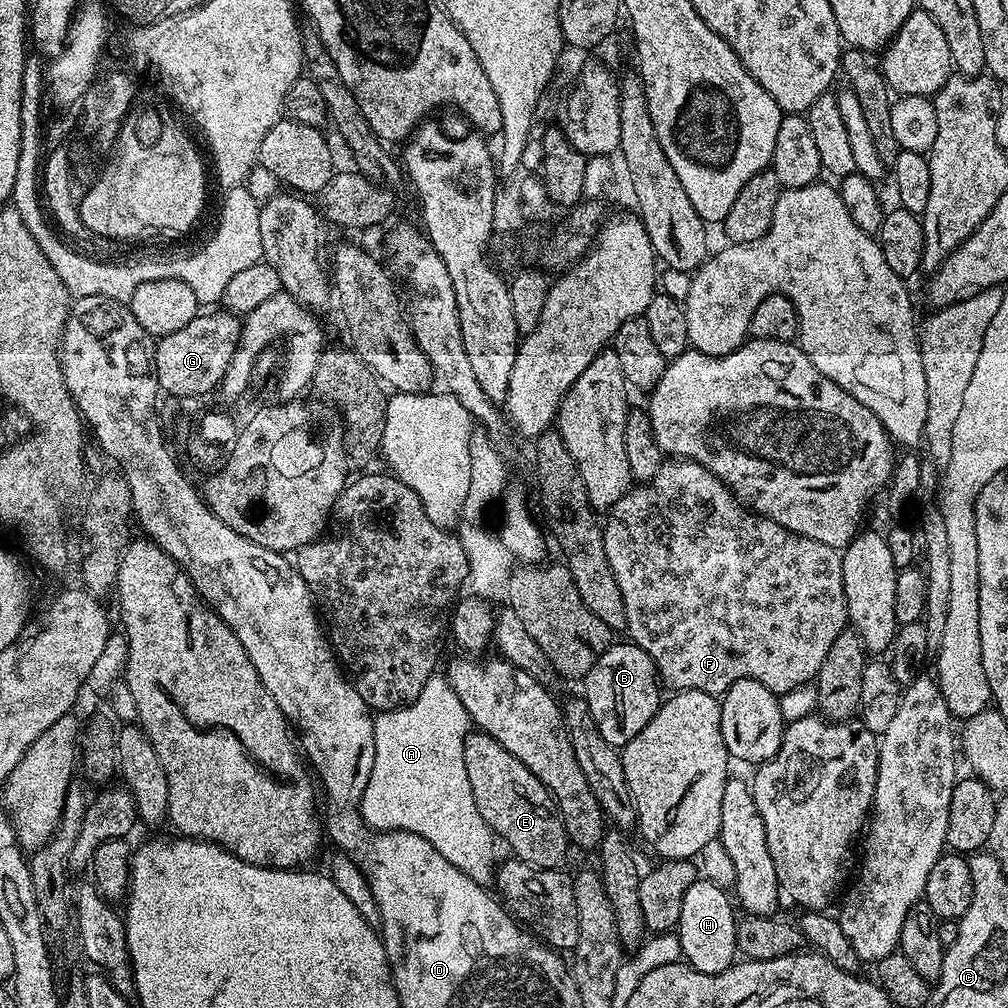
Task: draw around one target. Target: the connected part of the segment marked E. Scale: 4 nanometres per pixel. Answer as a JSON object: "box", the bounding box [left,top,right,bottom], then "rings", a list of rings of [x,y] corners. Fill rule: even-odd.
{"box":[464,730,570,869],"rings":[[[479,730],[469,731],[464,743],[464,757],[466,758],[466,778],[470,778],[470,790],[474,790],[474,802],[478,806],[478,814],[490,825],[493,833],[501,841],[504,840],[512,847],[512,852],[520,860],[533,864],[533,869],[561,867],[560,863],[568,856],[570,841],[564,829],[564,819],[556,808],[556,797],[549,792],[547,786],[540,781],[510,750],[506,750],[488,735]]]}

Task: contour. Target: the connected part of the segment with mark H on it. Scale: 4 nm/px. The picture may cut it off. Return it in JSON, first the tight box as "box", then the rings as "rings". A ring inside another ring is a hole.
{"box":[678,878,738,974],"rings":[[[697,878],[690,886],[690,890],[686,890],[686,898],[682,898],[678,935],[681,957],[691,968],[702,974],[722,974],[737,963],[738,915],[736,916],[735,911],[737,912],[737,909],[734,907],[733,897],[725,889],[714,886],[714,882]]]}

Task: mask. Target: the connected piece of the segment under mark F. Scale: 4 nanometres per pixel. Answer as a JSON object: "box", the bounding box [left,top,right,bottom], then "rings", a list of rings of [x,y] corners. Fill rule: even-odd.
{"box":[602,459,848,698],"rings":[[[665,459],[658,474],[654,474],[654,478],[629,487],[628,491],[613,504],[616,505],[613,506],[608,521],[606,519],[603,521],[602,531],[606,558],[610,562],[610,570],[614,570],[618,590],[622,590],[622,602],[626,606],[627,639],[642,650],[646,650],[646,654],[650,654],[657,677],[665,689],[672,688],[668,690],[673,693],[698,690],[720,698],[731,684],[742,678],[762,682],[766,690],[777,694],[789,692],[798,686],[815,681],[834,638],[845,632],[848,624],[848,607],[842,578],[844,557],[837,549],[822,542],[814,542],[814,538],[794,534],[786,530],[786,526],[778,526],[778,522],[749,510],[714,473],[693,460]]]}

